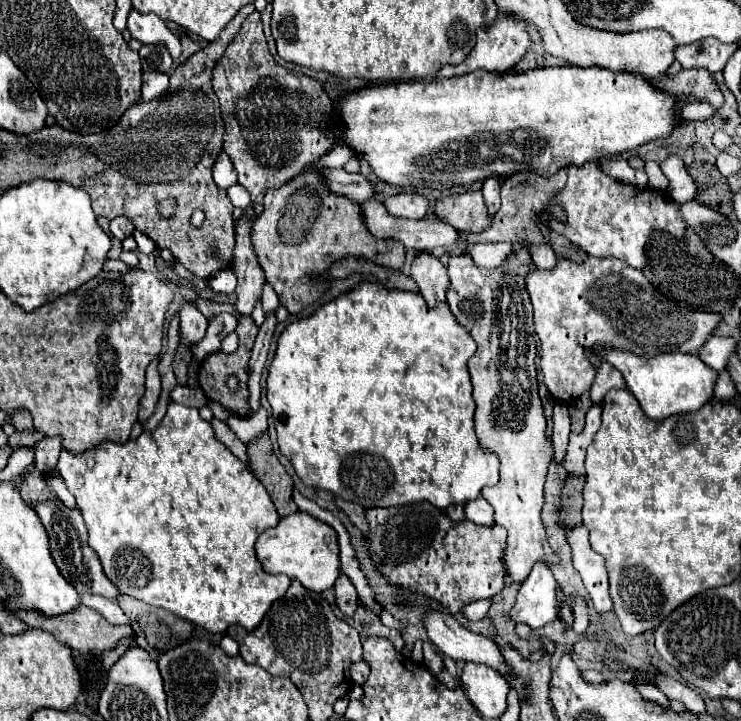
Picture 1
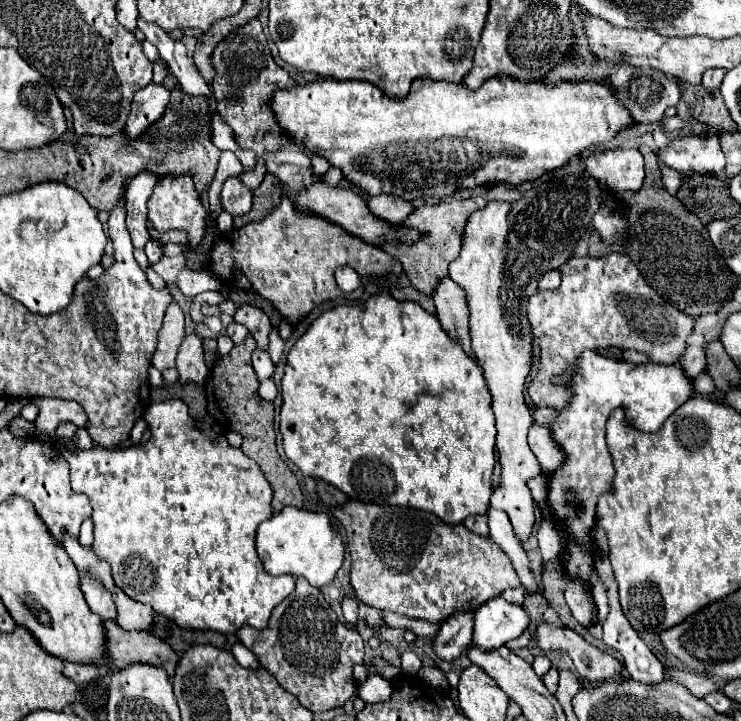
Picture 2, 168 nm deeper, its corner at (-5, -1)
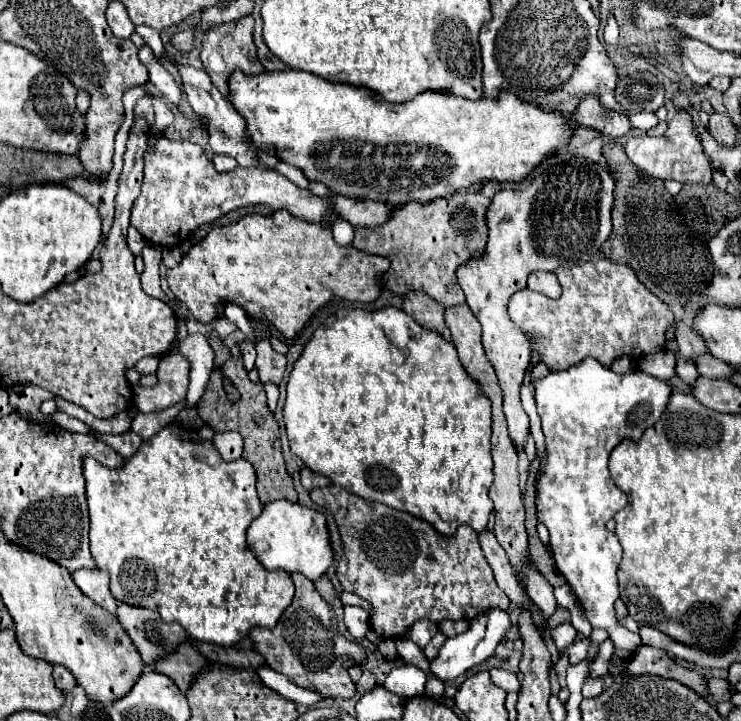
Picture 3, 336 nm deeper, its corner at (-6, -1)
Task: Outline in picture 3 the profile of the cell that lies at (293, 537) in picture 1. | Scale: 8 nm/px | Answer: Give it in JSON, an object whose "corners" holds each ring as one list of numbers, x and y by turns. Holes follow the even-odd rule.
{"corners":[[273,500,273,502,263,506,261,516,257,516,251,522,251,526,247,528,247,546,251,548,251,552,257,556,257,560,267,570,281,568,281,570,285,570,289,574,291,572,301,572,309,580,319,580,333,562,333,552,331,552,331,546,329,546,329,532,327,532,325,514,321,514,321,512,317,512,313,508,305,508,301,504,293,504,289,500]]}

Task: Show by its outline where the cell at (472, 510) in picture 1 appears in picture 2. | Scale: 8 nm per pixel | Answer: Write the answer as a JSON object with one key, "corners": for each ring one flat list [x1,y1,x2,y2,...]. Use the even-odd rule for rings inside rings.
{"corners":[[488,508,486,516,488,516,488,526,490,526,490,536,494,536,496,544,500,544,506,550,506,554,510,556,510,560,520,576,520,582,528,588,528,592,536,592,536,582,534,582,534,576,530,572,526,552,524,552,522,544,516,540,506,512]]}

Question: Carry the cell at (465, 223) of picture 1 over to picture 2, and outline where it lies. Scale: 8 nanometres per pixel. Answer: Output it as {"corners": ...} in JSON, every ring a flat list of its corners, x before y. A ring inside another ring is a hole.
{"corners":[[474,196,474,198,466,198,466,200,426,204,422,208,416,208,412,212,412,216,408,216,408,220,402,226,410,226,410,228,416,228,416,230,428,232,428,234,424,234,424,238,416,246,414,244,412,246,408,246,408,244,384,244,382,248,402,262,404,272,408,274,408,278,416,290,420,290,424,294,432,294,438,280,448,276,448,264,458,256,458,252,462,248,464,226,468,222,470,214,484,208,484,206,486,206,486,200,480,196]]}

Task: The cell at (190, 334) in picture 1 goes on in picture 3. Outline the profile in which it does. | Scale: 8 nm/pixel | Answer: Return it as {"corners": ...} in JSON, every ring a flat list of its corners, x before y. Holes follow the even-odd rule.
{"corners":[[169,354,159,362,157,384,153,388,135,388,135,402,141,412,159,412,185,400,189,386,189,362,179,354]]}

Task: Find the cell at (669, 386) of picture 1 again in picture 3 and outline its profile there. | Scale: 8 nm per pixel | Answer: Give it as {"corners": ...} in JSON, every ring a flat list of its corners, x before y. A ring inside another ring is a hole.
{"corners":[[585,358,581,364,571,366,563,372,551,372,545,378,537,378,531,382,535,388,537,412,541,416,543,436,545,436,545,466,541,476,535,484,537,498,535,498,535,516,543,522,551,532,551,552,557,566,557,572,567,578,575,596,585,608,587,620,595,628,609,630,609,636,617,650,635,652,641,646,639,634,621,628,615,618,613,602,619,598,617,586,617,566,621,562,621,546,613,532,605,528,607,520,615,516,621,508,627,506,627,494,615,486,611,480,607,460,609,452,625,438,637,442,645,428,653,426,659,416,663,414,671,388,667,382,657,380,645,372,629,372,629,374,615,374,607,366,599,364,593,358]]}

